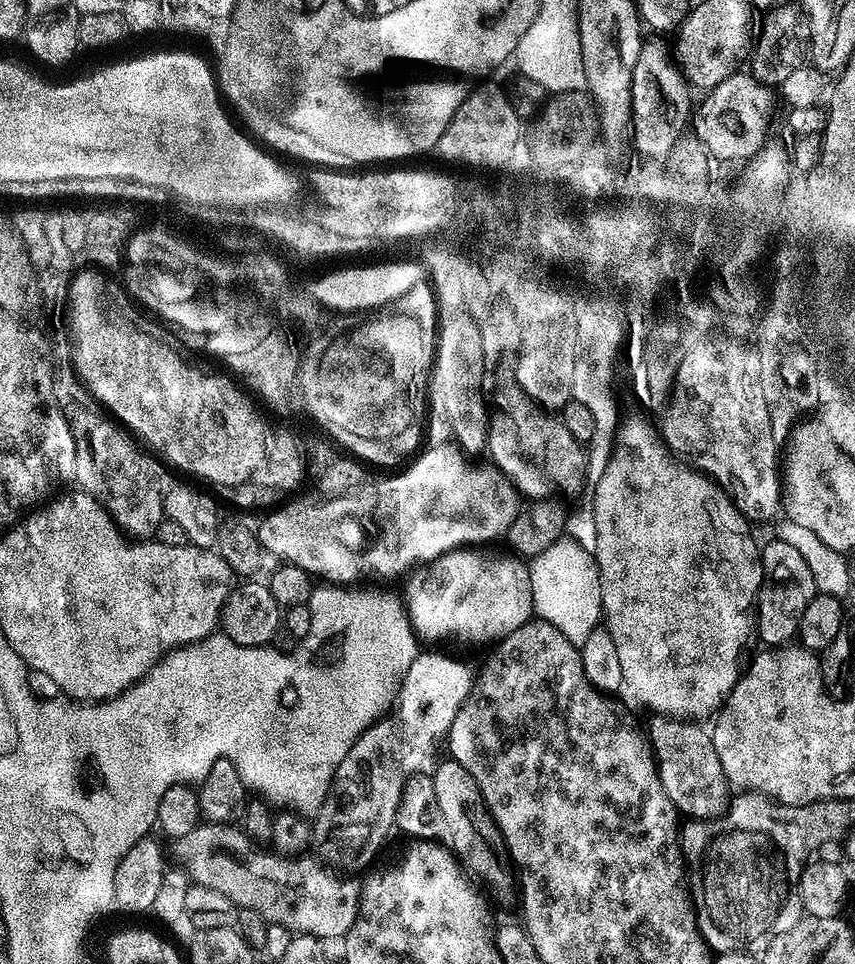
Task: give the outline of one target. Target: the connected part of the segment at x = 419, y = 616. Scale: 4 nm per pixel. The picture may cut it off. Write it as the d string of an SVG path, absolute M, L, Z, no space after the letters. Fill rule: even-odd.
M468 546L444 551L433 560L420 564L407 577L408 585L402 591L402 600L406 605L407 622L421 641L448 640L453 636L456 640L469 640L472 644L484 644L487 640L499 642L518 630L518 626L533 619L529 565L520 558L480 557L476 552L479 551Z

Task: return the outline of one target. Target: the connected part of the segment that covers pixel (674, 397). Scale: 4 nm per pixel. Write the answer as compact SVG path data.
M719 336L703 341L698 350L683 358L682 364L678 366L672 391L663 405L664 417L660 424L658 420L658 431L668 451L687 462L697 472L704 473L709 480L714 480L745 521L768 520L778 512L782 494L777 470L777 433L770 422L770 410L766 410L766 398L762 398L756 354L751 343L743 344L728 336Z

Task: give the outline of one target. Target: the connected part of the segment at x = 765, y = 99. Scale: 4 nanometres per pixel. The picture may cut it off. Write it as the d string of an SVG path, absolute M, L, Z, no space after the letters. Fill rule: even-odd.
M741 70L718 82L718 86L714 86L707 96L701 108L699 105L698 115L694 120L699 143L703 144L705 151L718 162L751 160L757 150L763 148L766 143L764 135L772 124L772 111L776 108L776 100L778 104L777 93L769 85L756 79L751 71Z

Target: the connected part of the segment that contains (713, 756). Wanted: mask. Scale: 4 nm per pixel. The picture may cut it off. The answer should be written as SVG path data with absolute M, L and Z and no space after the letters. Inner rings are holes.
M656 718L646 735L656 757L656 769L662 786L681 817L693 820L716 820L728 811L730 785L720 771L718 750L714 750L709 729L696 722Z

